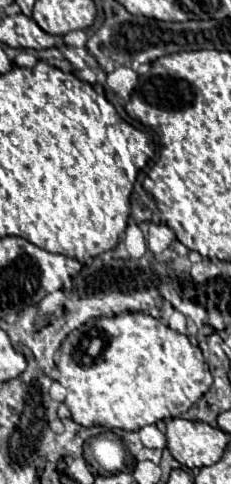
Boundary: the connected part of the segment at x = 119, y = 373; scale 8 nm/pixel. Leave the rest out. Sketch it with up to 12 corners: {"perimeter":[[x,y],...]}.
{"perimeter":[[145,314],[95,318],[57,362],[81,426],[137,432],[213,384]]}

